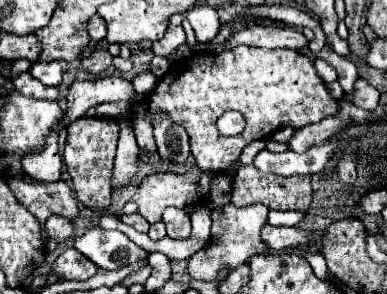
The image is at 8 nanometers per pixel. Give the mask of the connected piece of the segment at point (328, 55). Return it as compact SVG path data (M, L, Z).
M323 48L317 58L327 60L329 64L333 64L333 68L337 70L337 80L341 84L341 88L345 90L345 94L353 92L354 83L358 79L358 69L356 65L347 57L339 56L327 48Z

